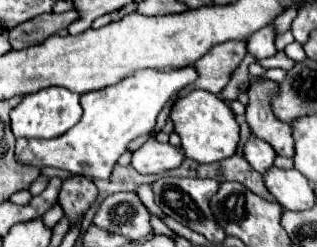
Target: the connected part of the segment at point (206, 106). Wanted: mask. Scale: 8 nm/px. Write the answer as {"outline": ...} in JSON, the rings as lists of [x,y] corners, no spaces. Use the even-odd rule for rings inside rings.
{"outline":[[[206,90],[190,92],[188,96],[180,98],[178,104],[172,108],[172,120],[174,120],[174,132],[180,134],[182,148],[188,158],[200,164],[212,164],[224,160],[226,156],[234,156],[236,146],[240,142],[240,126],[230,106],[216,94]]]}

